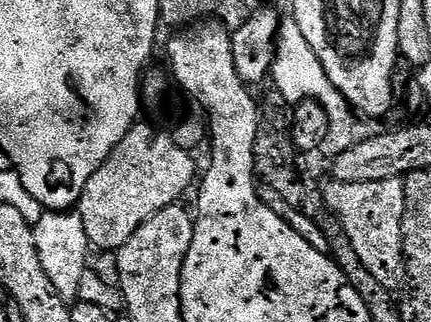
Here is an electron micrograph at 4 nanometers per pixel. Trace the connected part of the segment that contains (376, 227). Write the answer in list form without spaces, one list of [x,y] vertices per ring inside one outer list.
[[[401,179],[385,180],[384,182],[340,182],[329,181],[330,185],[322,188],[322,196],[331,214],[340,222],[344,234],[348,234],[348,242],[352,244],[399,244],[404,235],[406,208],[408,212],[408,194]]]

